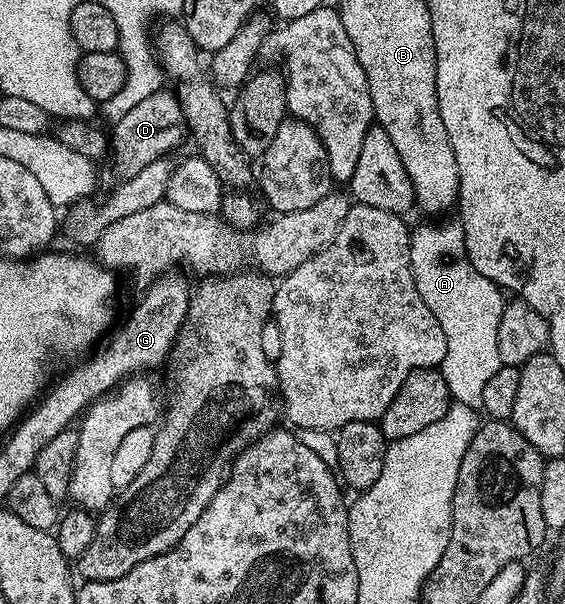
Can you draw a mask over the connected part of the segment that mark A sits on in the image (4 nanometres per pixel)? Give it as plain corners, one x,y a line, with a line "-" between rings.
458,222
415,227
410,234
410,265
424,306
436,314
436,322
446,329
446,353
440,371
444,382
448,382
450,395
457,403
481,409
484,386
496,370
504,367
496,346
504,307
503,289
472,266
466,253
464,230

